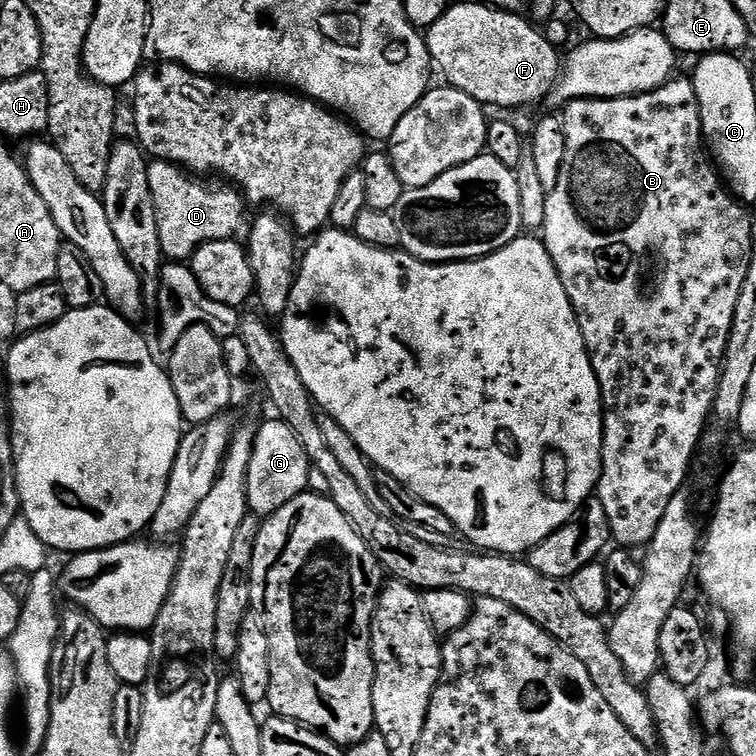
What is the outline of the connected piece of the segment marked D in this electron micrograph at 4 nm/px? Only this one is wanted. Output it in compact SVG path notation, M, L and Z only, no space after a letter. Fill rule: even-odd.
M153 159L148 172L157 212L158 238L161 239L163 255L169 261L187 261L206 242L230 240L237 235L236 231L244 220L246 201L235 187L207 188L179 164L172 164L169 160Z

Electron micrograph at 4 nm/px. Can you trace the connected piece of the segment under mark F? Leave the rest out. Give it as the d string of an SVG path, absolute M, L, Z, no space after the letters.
M482 2L476 4L453 3L426 30L428 53L432 56L432 63L445 76L451 87L470 94L478 103L496 108L524 108L527 104L536 104L547 97L560 79L562 71L561 53L547 41L543 31L531 19L515 12L503 12L497 8L486 6Z

